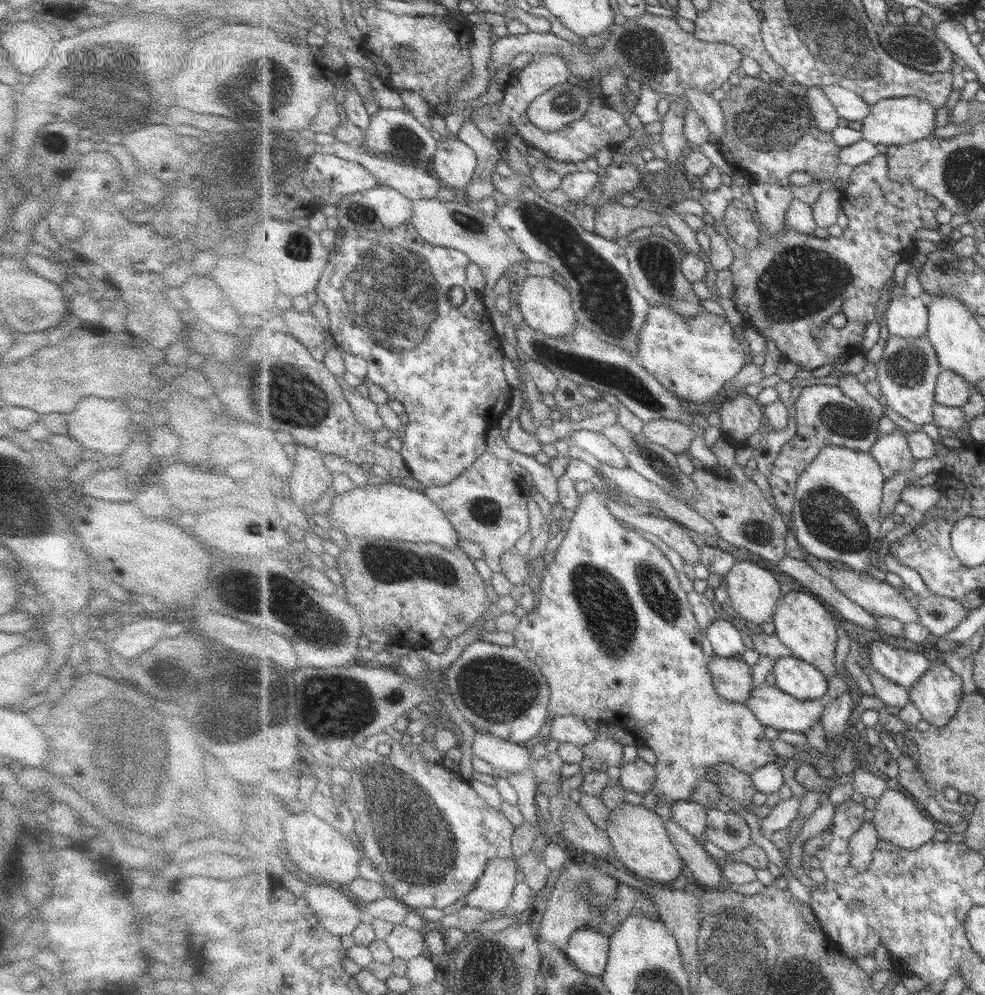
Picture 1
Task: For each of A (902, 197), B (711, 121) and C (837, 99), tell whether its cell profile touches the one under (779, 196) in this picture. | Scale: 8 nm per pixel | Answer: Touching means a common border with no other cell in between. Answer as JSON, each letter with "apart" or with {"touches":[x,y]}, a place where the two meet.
{"A":{"touches":[776,233]},"B":"apart","C":"apart"}

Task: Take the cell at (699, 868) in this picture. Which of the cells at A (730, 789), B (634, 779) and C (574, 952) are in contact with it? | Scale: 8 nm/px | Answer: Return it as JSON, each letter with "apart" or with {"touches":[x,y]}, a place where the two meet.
{"A":"apart","B":"apart","C":"apart"}

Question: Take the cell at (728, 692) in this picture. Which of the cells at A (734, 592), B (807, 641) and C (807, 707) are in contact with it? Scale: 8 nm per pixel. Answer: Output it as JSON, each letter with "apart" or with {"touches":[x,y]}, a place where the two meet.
{"A":"apart","B":"apart","C":{"touches":[749,696]}}

